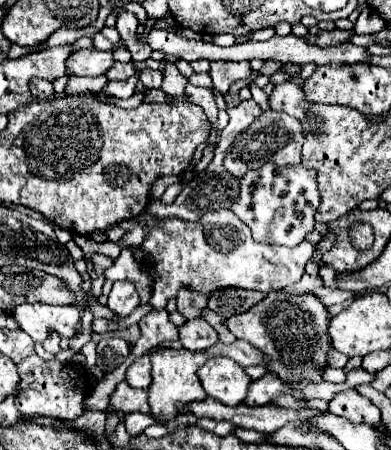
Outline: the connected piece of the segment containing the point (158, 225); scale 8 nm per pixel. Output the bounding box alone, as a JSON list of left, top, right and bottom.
[140,209,314,309]

